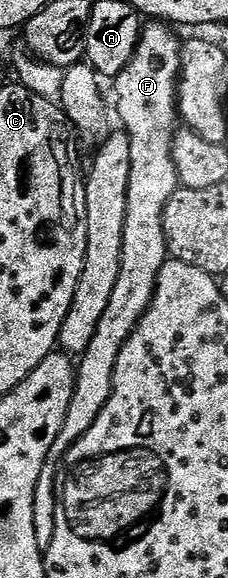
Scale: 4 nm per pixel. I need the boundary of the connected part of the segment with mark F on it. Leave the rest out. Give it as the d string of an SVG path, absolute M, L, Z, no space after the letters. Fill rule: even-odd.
M146 22L131 61L115 80L120 126L131 141L131 177L127 191L127 217L123 223L123 257L119 265L119 281L115 281L111 301L107 301L107 309L95 329L95 337L91 337L91 345L87 345L79 357L78 363L81 364L76 364L73 396L63 429L59 437L55 437L55 445L51 445L51 453L47 453L47 461L35 485L35 541L43 549L49 547L55 537L59 468L69 448L89 435L91 425L95 425L103 413L113 392L119 353L123 353L123 347L147 313L155 297L159 273L170 258L163 213L167 209L167 201L171 201L181 186L179 173L175 169L173 139L179 130L178 82L181 78L183 44L173 31L176 30L164 22Z

